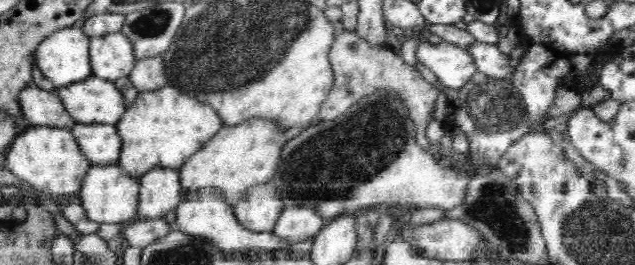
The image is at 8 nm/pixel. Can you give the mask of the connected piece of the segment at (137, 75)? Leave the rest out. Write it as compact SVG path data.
M162 55L154 58L145 58L136 62L135 67L129 75L133 87L143 93L161 89L167 84L167 72L165 71L165 60Z

